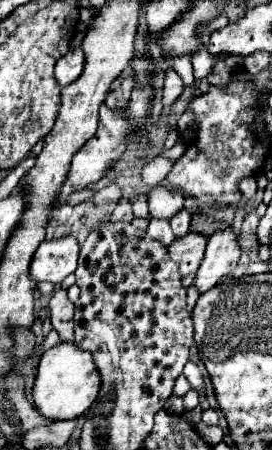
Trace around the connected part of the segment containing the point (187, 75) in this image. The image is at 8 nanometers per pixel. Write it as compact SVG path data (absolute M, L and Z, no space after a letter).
M179 55L179 57L175 57L175 59L171 61L171 69L175 69L175 71L181 75L181 79L185 81L185 85L191 85L191 83L195 81L195 77L193 77L193 67L191 67L191 57L189 57L189 55Z

